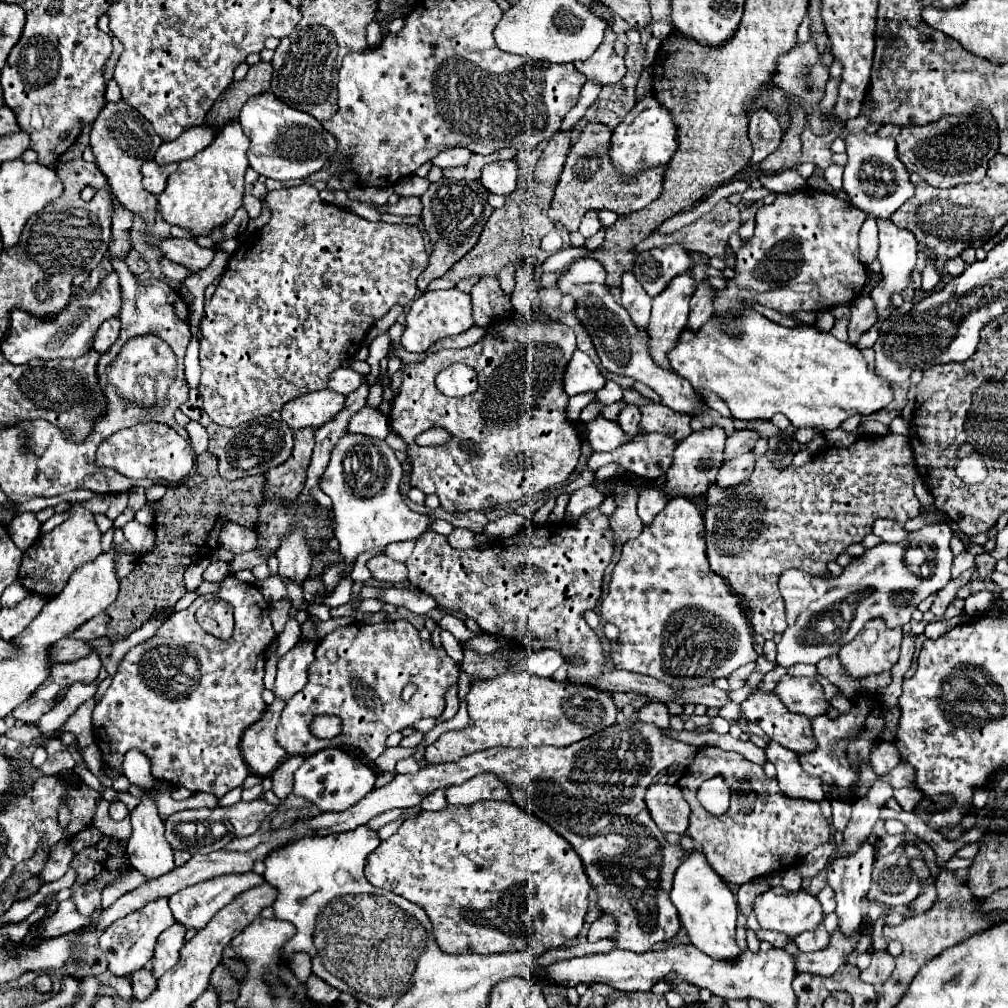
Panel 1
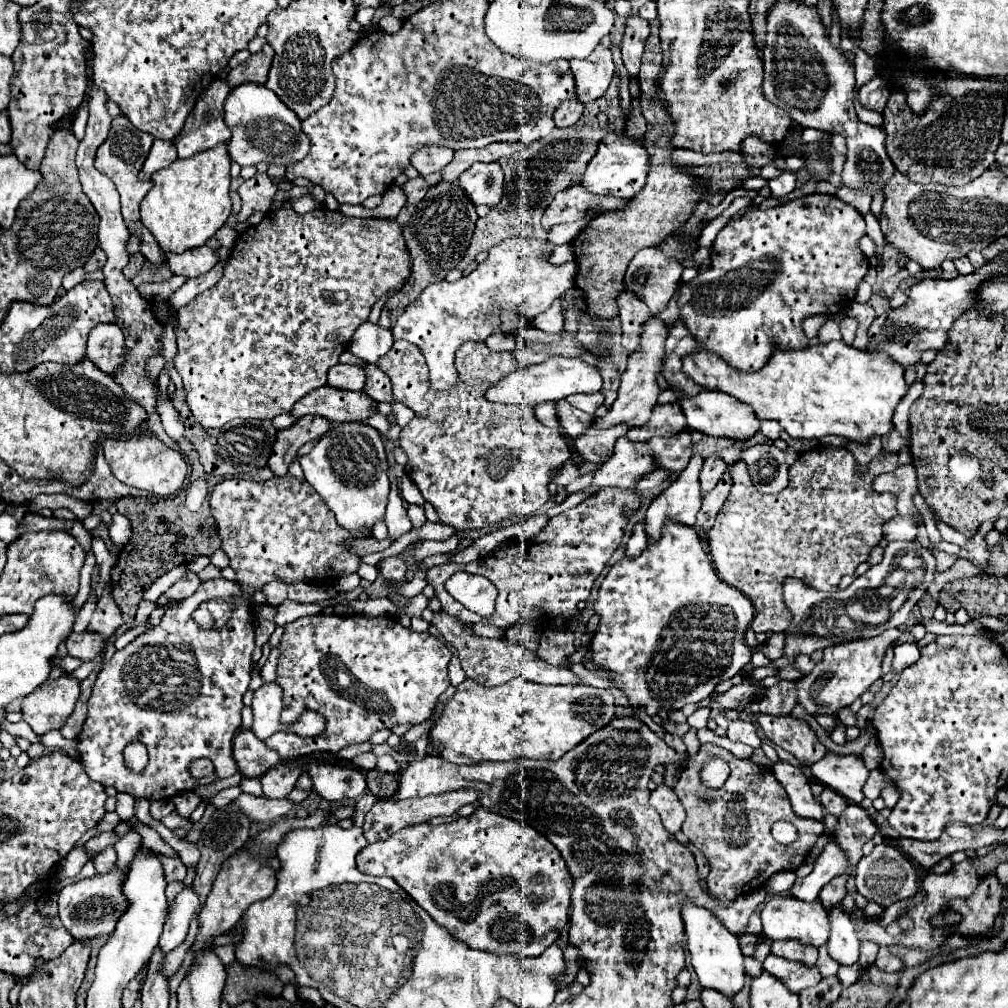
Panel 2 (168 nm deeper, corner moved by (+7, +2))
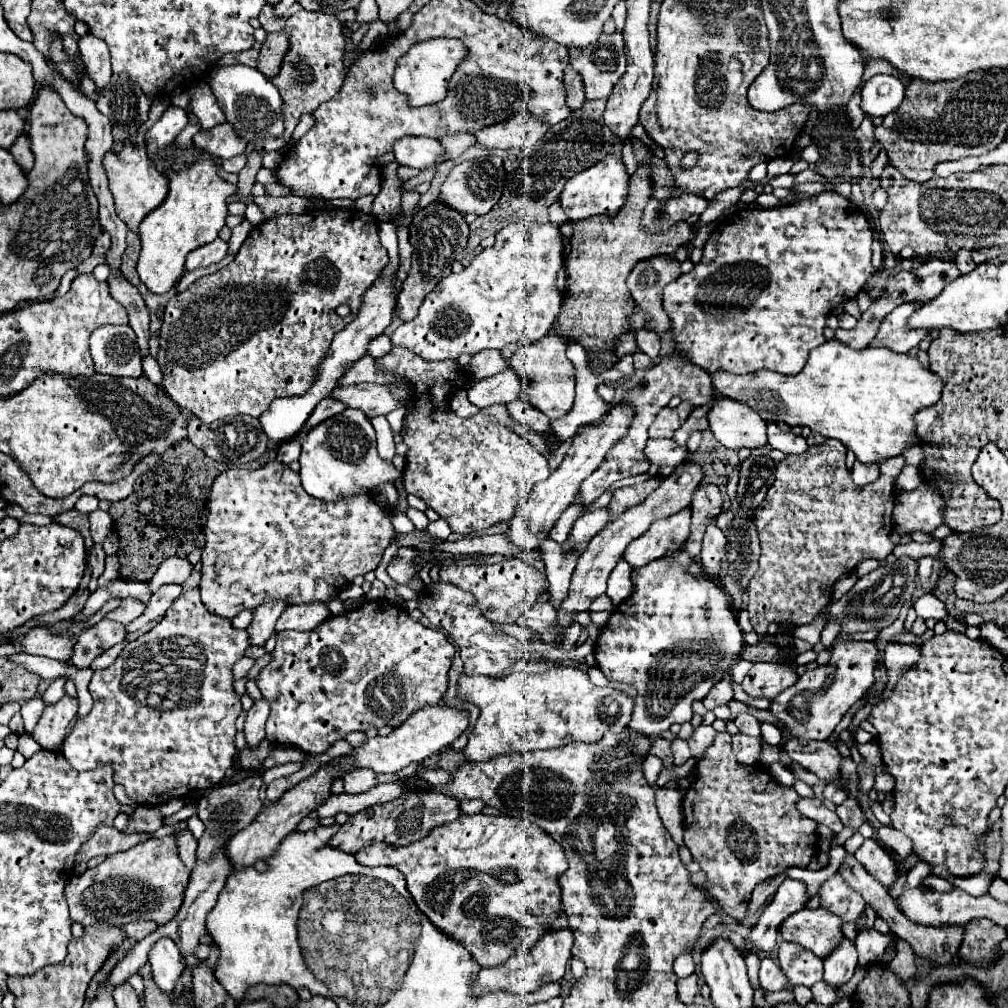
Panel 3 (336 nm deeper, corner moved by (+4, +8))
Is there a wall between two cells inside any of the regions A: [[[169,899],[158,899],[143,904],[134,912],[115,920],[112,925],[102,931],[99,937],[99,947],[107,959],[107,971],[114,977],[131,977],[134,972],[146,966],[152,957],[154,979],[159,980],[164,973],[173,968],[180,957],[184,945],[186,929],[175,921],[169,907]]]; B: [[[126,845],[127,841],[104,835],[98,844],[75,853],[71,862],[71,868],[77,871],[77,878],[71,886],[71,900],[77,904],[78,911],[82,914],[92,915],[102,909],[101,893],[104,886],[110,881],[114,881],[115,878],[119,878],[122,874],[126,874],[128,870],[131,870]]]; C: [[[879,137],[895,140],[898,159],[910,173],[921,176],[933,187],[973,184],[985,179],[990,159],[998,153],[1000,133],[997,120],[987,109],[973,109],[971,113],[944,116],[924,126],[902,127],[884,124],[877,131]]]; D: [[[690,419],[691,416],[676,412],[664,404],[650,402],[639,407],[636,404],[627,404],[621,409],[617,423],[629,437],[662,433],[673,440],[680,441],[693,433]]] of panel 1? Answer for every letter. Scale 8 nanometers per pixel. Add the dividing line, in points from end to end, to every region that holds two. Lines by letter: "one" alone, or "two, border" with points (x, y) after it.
A: two, border (175, 921), (157, 938), (153, 948), (153, 956)
B: one
C: one
D: two, border (639, 406), (640, 418), (638, 420), (638, 428), (642, 433)

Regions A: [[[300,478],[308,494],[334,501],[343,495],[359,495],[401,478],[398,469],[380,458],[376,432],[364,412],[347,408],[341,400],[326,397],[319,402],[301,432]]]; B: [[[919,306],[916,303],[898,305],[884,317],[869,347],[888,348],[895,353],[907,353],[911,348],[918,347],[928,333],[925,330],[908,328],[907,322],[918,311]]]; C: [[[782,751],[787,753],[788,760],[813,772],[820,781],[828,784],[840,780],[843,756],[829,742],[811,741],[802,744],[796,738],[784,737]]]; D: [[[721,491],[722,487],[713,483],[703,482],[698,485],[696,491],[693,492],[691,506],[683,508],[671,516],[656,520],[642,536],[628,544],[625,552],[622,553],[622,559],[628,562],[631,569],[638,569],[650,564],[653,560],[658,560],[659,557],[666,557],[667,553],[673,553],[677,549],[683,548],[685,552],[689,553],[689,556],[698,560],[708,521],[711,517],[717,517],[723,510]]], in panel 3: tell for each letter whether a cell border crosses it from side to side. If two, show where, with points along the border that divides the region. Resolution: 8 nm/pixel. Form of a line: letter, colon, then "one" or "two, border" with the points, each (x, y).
A: two, border (345, 408), (308, 429), (301, 436)
B: one
C: one
D: two, border (689, 506), (691, 509), (689, 532), (682, 547)

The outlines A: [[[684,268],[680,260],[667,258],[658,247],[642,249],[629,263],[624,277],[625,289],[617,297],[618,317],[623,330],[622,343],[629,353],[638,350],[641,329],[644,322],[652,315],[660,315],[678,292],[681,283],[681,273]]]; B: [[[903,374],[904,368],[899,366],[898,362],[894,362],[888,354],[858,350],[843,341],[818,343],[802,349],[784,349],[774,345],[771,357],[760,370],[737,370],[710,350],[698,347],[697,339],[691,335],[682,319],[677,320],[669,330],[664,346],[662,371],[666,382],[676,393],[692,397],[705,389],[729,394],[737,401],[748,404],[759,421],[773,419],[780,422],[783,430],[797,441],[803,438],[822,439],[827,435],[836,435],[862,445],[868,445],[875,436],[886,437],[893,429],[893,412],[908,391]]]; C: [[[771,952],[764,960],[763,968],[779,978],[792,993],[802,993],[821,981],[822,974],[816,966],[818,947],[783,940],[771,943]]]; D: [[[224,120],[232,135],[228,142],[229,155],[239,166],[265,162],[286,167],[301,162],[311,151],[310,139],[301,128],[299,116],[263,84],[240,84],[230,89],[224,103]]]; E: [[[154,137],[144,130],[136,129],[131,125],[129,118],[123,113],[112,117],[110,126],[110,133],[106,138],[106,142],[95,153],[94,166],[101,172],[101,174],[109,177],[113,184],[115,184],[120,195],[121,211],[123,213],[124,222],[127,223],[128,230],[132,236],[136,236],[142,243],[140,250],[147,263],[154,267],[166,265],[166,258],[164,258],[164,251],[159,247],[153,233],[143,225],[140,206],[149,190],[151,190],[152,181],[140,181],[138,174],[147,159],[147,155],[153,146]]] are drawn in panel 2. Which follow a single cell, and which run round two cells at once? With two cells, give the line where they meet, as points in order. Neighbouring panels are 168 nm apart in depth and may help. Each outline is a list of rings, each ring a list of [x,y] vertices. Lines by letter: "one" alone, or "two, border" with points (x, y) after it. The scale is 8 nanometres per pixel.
A: two, border (625, 289), (633, 292), (652, 314)
B: two, border (698, 347), (694, 352), (689, 353), (681, 360), (681, 370), (703, 388)
C: two, border (771, 953), (802, 962), (806, 965), (815, 965)
D: one
E: one

